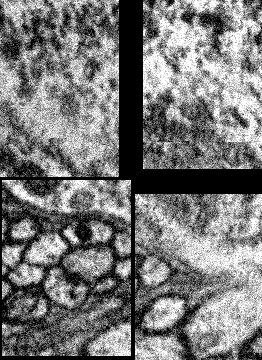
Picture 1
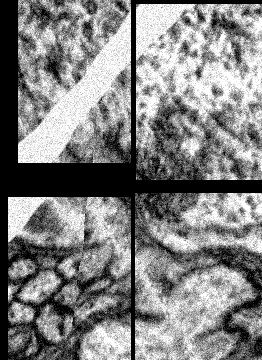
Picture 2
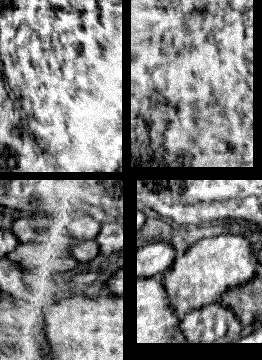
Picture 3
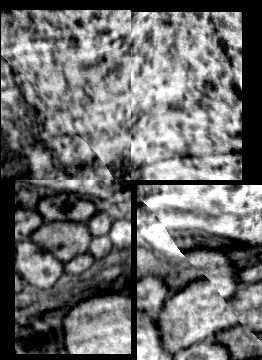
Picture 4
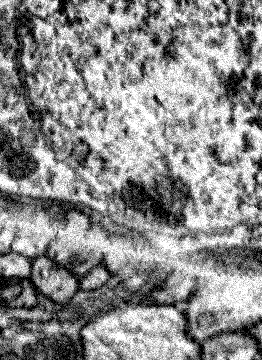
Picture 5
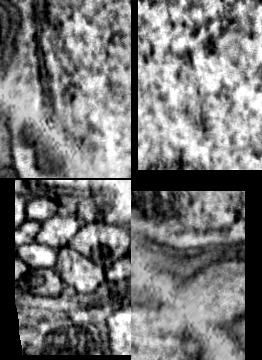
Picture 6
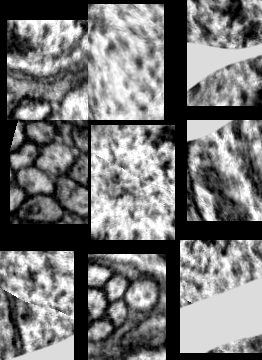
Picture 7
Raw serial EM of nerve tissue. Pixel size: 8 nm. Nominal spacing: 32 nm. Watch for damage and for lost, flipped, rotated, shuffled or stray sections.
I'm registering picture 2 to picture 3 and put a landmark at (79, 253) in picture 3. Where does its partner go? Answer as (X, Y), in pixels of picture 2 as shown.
(116, 270)

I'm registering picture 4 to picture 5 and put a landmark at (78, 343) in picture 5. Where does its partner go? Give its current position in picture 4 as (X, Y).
(63, 329)

